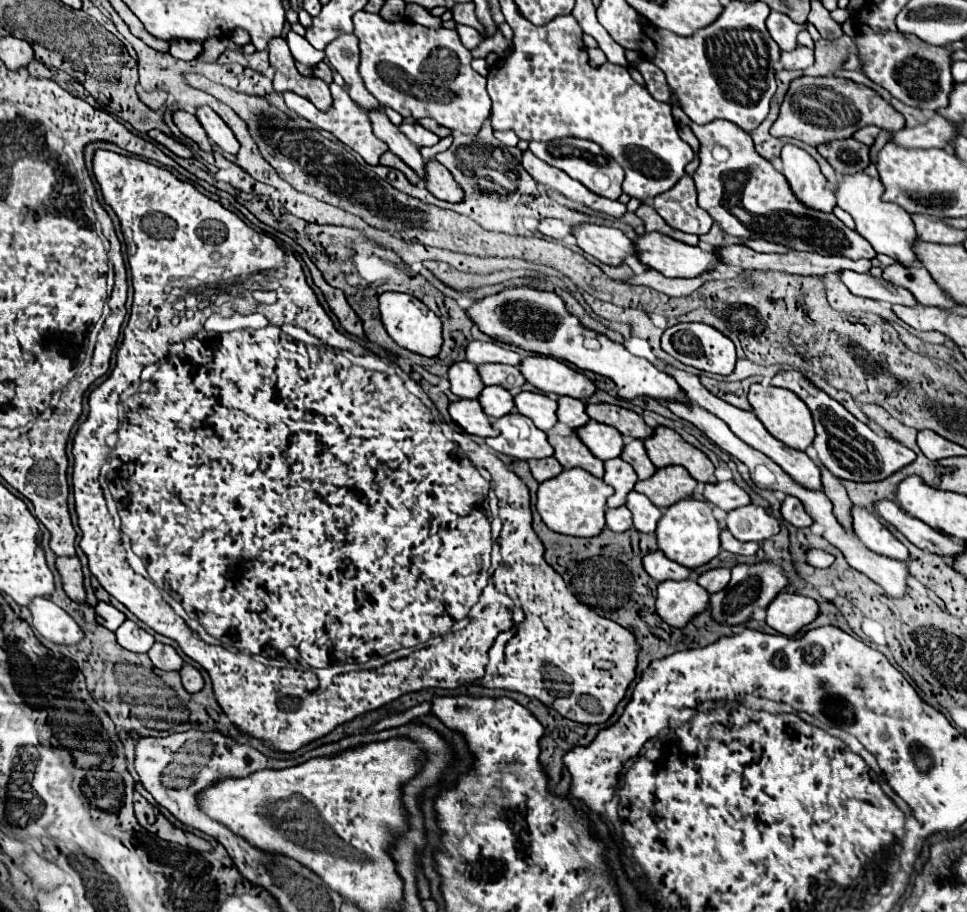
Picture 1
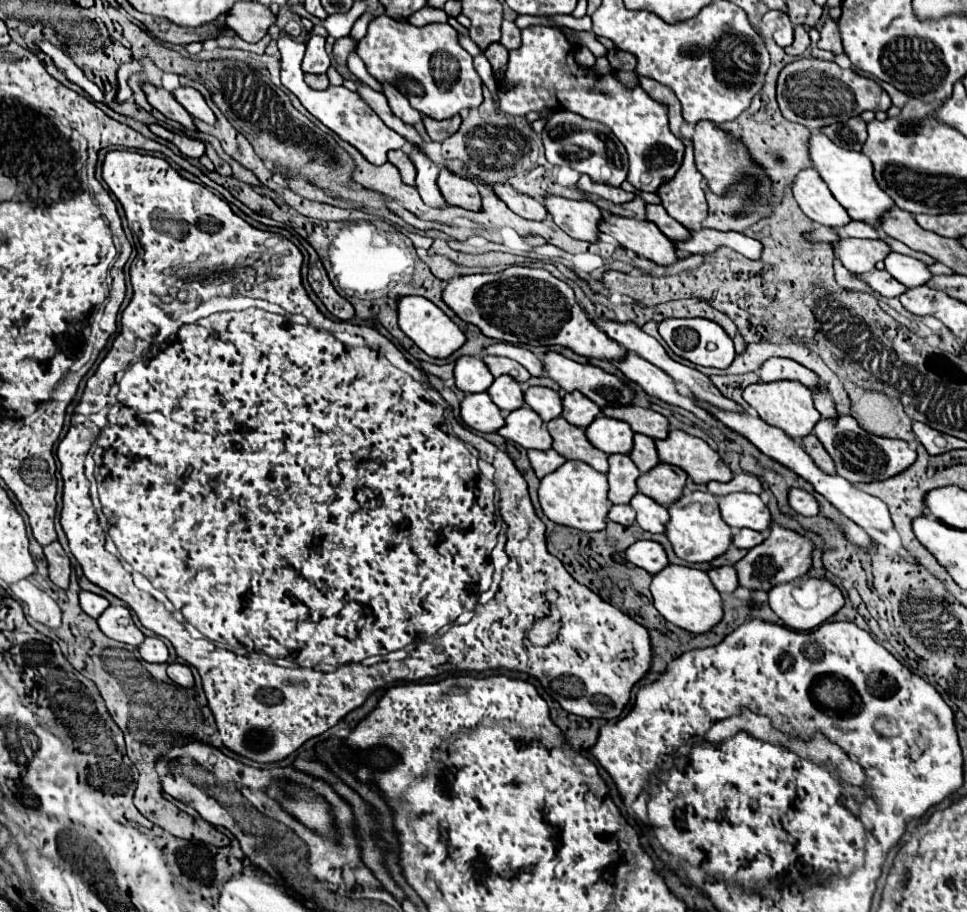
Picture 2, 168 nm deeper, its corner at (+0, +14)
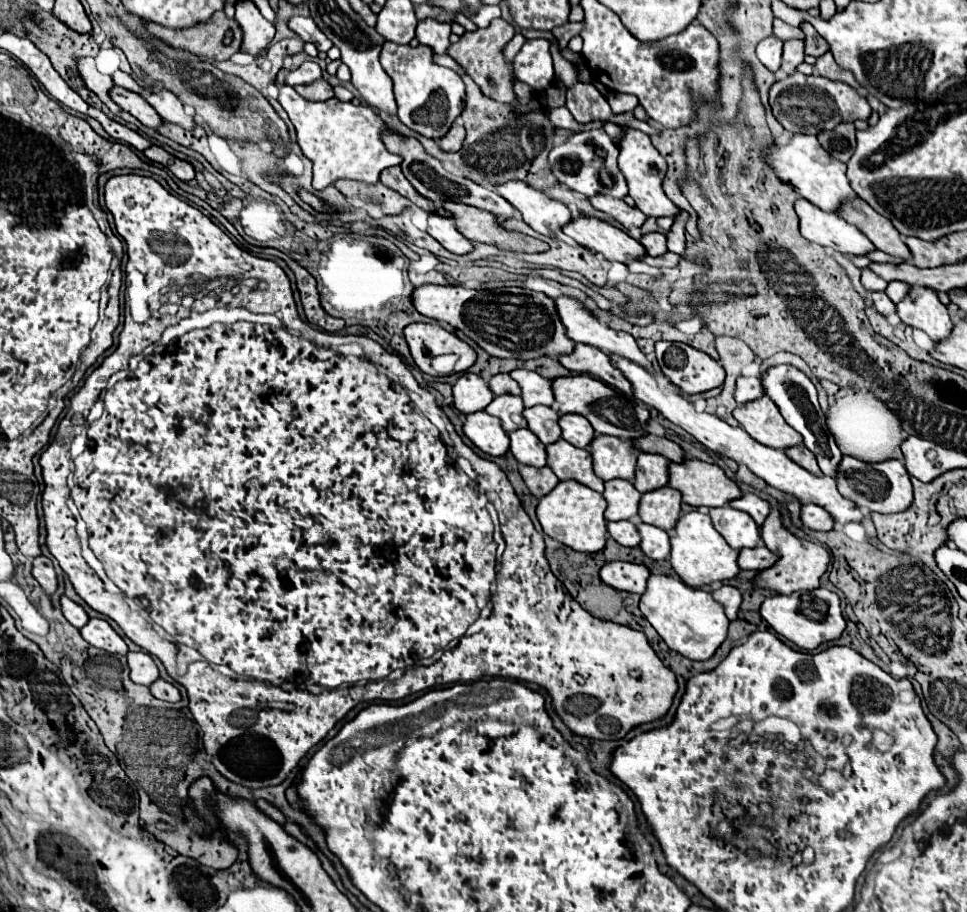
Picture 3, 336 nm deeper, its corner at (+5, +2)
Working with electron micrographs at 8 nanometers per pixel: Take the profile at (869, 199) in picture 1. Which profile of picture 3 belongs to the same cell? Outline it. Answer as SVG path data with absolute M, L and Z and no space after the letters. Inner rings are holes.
M795 135L787 145L779 147L773 145L765 159L769 161L769 165L775 169L777 177L781 177L781 181L789 183L801 197L805 197L807 201L811 201L813 205L817 205L819 209L827 211L827 213L839 213L841 205L849 199L857 199L857 195L853 193L853 187L849 185L849 179L845 175L847 165L841 161L835 161L817 141L815 135Z

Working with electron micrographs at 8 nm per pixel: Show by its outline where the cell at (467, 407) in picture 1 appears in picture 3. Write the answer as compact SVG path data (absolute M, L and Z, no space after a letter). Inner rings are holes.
M487 411L469 413L463 423L463 433L471 439L475 447L479 447L487 455L503 455L509 449L509 437L501 429L497 417L489 415Z

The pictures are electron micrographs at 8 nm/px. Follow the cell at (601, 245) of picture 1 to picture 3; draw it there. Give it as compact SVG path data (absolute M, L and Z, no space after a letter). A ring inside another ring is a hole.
M509 181L499 185L497 193L505 197L517 211L521 211L523 221L529 227L547 237L557 237L557 233L573 219L567 205L549 199L523 181Z

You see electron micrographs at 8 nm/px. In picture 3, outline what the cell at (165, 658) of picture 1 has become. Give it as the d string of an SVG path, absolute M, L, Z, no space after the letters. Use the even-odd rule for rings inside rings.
M145 651L137 653L127 653L127 663L131 669L131 679L139 685L151 685L153 681L159 679L159 669L153 661L153 657Z

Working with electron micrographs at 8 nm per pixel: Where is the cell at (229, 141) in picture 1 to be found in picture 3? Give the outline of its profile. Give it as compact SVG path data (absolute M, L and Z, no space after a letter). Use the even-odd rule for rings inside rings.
M161 89L161 91L153 91L147 101L155 107L155 111L163 117L163 121L169 121L169 123L175 123L183 129L193 129L195 127L195 121L193 117L185 111L185 107L181 105L179 97Z

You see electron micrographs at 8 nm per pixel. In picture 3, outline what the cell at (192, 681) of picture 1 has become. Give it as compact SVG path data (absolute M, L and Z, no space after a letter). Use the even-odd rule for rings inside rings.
M157 679L153 685L149 685L151 693L157 697L157 699L163 699L163 701L171 701L171 703L177 703L181 699L181 693L179 689L173 685L173 683L167 683L165 679Z

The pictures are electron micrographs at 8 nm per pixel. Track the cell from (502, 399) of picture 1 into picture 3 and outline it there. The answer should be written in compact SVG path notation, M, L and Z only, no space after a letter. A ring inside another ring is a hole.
M499 395L495 397L489 405L487 405L487 413L489 415L495 415L501 419L501 425L505 429L505 433L511 433L513 429L519 429L519 427L527 427L527 421L525 417L521 415L523 413L523 399L521 397L515 397L515 395Z

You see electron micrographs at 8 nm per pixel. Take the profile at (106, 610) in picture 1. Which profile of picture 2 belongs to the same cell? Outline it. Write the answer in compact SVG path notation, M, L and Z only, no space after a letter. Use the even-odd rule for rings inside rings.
M78 591L78 599L80 599L82 611L90 617L98 617L98 613L102 613L102 609L106 609L110 605L102 595L94 595L88 591Z

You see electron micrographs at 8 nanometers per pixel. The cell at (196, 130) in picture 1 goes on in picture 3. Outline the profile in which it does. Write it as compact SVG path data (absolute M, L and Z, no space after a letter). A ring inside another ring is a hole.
M113 87L111 89L111 99L125 111L129 111L133 117L137 117L145 127L157 129L159 125L163 125L163 119L159 117L159 113L139 95L133 91L127 91L123 87Z

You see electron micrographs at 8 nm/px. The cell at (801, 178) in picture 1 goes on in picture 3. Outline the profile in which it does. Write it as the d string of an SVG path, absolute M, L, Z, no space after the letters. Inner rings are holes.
M803 197L795 201L795 213L799 217L799 231L805 239L831 247L845 255L865 255L875 249L873 243L835 213L825 213L815 205L809 205Z

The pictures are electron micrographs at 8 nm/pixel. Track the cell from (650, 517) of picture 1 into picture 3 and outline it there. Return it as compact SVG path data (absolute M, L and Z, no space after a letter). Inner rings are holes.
M639 523L637 531L641 535L641 543L639 547L643 549L643 553L651 559L667 559L669 557L669 533L647 525L647 523Z

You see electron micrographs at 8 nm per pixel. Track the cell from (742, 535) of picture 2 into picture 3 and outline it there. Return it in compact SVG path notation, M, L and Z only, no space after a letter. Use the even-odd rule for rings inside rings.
M757 545L753 549L741 549L739 551L739 567L741 569L753 569L753 571L761 571L771 567L779 557L775 553L771 553L765 545Z

